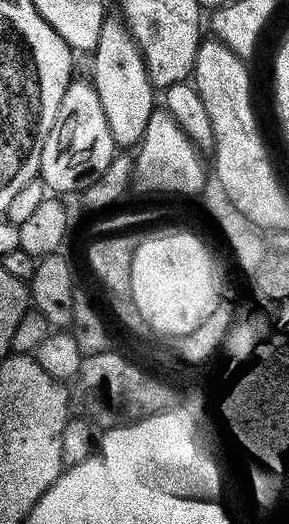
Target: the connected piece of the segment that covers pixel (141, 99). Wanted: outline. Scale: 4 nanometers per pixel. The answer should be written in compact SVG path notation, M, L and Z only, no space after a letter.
M122 16L104 17L101 39L93 50L94 57L95 62L91 65L89 80L95 86L97 99L101 99L101 107L105 111L105 119L109 123L109 131L113 135L115 144L119 147L138 146L143 140L143 132L149 123L149 115L157 108L156 90L151 84L151 76L147 74L147 64L143 61L143 53L139 50L139 45L133 39L133 35L127 30Z

